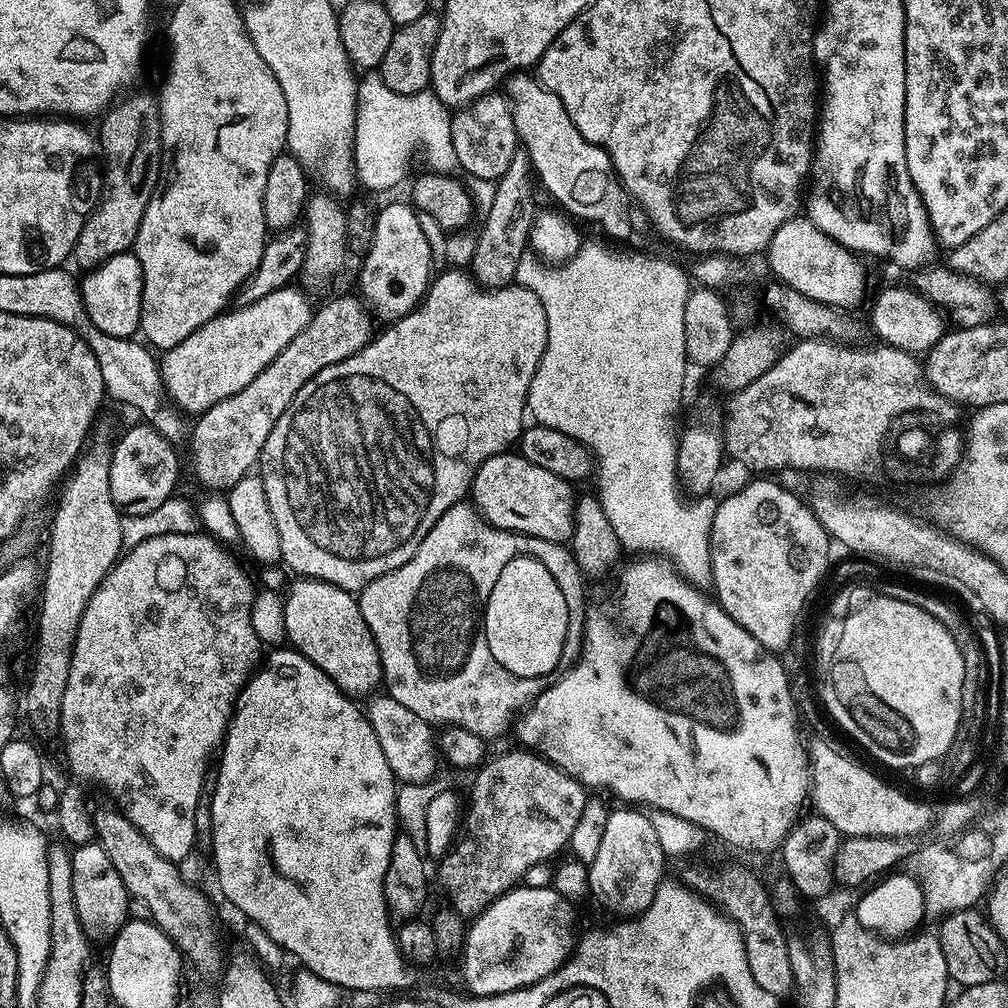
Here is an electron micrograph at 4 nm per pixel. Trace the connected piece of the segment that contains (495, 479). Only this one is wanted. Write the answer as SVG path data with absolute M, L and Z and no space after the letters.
M518 452L491 456L476 472L470 496L473 505L488 523L498 529L535 537L538 534L546 534L546 514L542 514L542 510L546 512L546 506L552 504L562 506L562 498L570 488L564 488L564 484L560 484L560 478L554 480L554 474L550 471L544 474L543 468L536 470L536 466L532 468L532 464L526 466L527 462Z

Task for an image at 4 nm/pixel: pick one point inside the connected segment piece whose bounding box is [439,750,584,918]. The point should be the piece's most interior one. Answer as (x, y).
(521, 814)

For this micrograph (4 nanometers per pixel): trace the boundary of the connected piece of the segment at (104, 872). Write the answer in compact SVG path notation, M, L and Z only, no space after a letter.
M98 842L75 847L71 857L72 890L74 890L74 902L81 928L89 941L107 943L115 939L129 919L128 891L118 875L118 870L114 867L114 862Z

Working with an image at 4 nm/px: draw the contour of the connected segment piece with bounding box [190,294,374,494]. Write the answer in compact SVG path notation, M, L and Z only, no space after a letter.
M359 295L336 296L326 301L313 311L312 321L286 345L274 362L270 362L270 366L266 366L266 370L262 370L262 374L258 374L258 378L254 378L254 382L250 382L250 386L199 413L195 417L196 425L190 428L192 468L197 478L216 494L234 487L242 475L240 448L244 448L244 464L248 467L245 469L255 469L262 446L266 446L266 438L270 438L270 430L274 430L274 422L282 418L286 406L294 402L314 374L326 370L326 366L343 365L346 358L361 352L373 339L372 320L373 313Z

